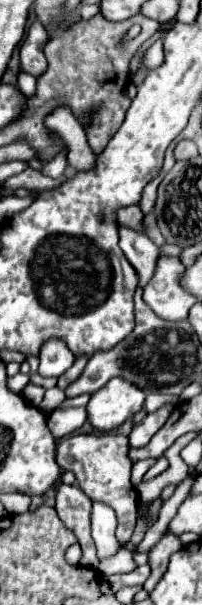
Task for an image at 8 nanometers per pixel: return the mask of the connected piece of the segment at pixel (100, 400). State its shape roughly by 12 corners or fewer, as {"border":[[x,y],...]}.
{"border":[[112,379],[90,397],[88,421],[114,431],[142,409],[146,393]]}

